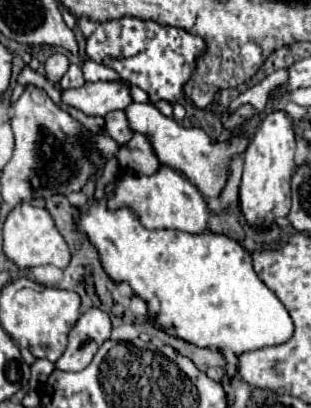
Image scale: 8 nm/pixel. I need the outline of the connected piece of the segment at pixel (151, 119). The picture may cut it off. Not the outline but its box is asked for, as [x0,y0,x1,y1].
[125,102,249,198]

